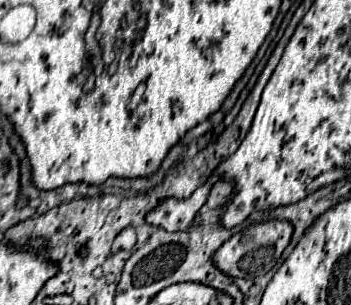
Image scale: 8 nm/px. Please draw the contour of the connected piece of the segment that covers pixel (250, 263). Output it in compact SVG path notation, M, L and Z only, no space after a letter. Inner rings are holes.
M268 219L262 223L248 225L244 231L232 235L214 255L214 261L220 271L232 277L244 277L244 279L254 279L258 275L268 273L278 259L282 257L282 251L290 245L290 239L294 235L294 225L290 221L280 221L280 219Z

